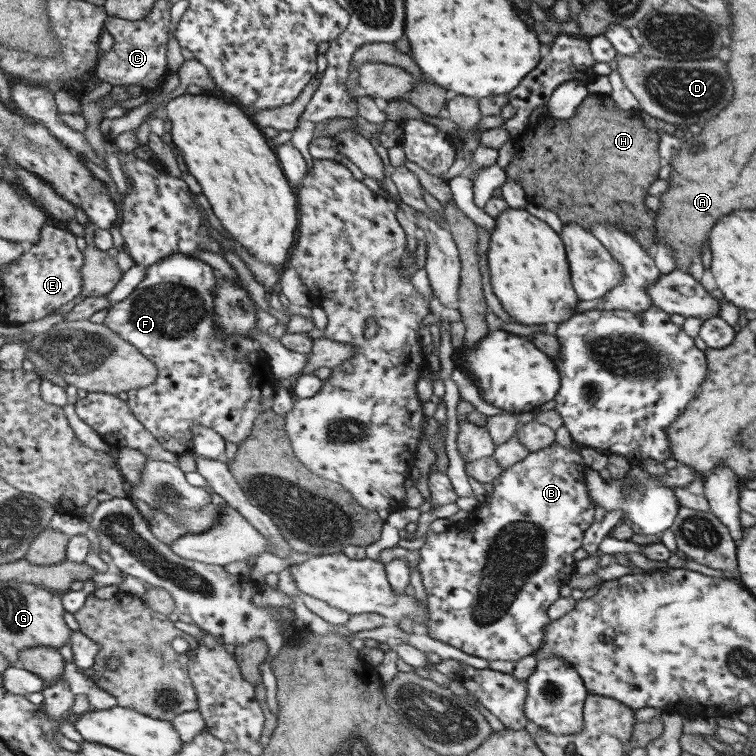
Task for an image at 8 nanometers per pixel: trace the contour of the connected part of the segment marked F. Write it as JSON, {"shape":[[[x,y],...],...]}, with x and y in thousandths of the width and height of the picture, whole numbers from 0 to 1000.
{"shape":[[[229,336],[220,343],[210,344],[210,348],[194,353],[192,356],[192,370],[184,376],[184,380],[168,396],[159,402],[149,403],[144,409],[144,417],[142,417],[142,422],[138,426],[149,439],[163,444],[163,450],[177,455],[197,476],[202,476],[208,481],[212,493],[208,496],[208,501],[205,501],[205,507],[168,519],[169,525],[167,530],[176,541],[179,550],[187,557],[187,561],[210,582],[216,591],[237,602],[245,598],[257,598],[255,566],[258,563],[276,563],[276,566],[291,571],[299,583],[306,582],[306,585],[317,589],[332,577],[341,550],[347,549],[348,545],[358,542],[364,534],[364,521],[366,521],[366,509],[364,507],[369,503],[366,503],[361,488],[358,488],[353,467],[345,463],[345,454],[337,451],[332,443],[327,443],[327,446],[324,443],[295,443],[290,438],[290,433],[287,433],[284,394],[291,381],[290,373],[292,373],[290,364],[284,362],[284,356],[274,347],[261,340]]]}

